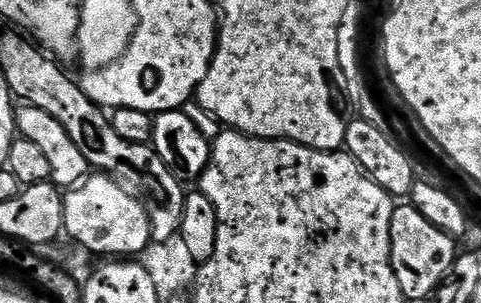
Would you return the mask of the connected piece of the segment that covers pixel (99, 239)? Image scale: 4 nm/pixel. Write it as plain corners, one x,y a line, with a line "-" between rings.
94,173
85,179
80,186
70,189
64,195
65,228
64,233
70,234
81,246
86,246
93,254
109,254
105,256
137,256
150,246
153,233
147,212
143,204
135,196
131,196
108,174

